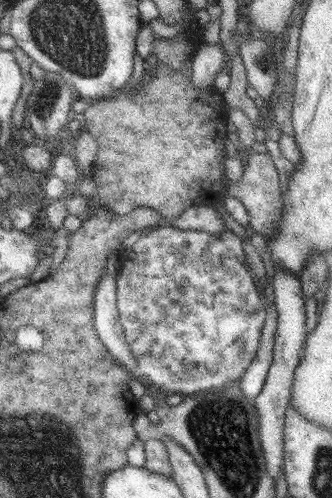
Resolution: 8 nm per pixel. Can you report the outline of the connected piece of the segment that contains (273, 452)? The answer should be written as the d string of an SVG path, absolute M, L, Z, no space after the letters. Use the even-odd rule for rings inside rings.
M281 267L273 270L274 306L277 312L276 331L271 366L265 378L261 392L252 398L252 405L257 413L257 434L265 459L266 473L275 482L282 473L283 466L283 433L284 412L290 399L290 389L293 384L295 367L300 361L302 346L306 337L304 301L299 279Z

